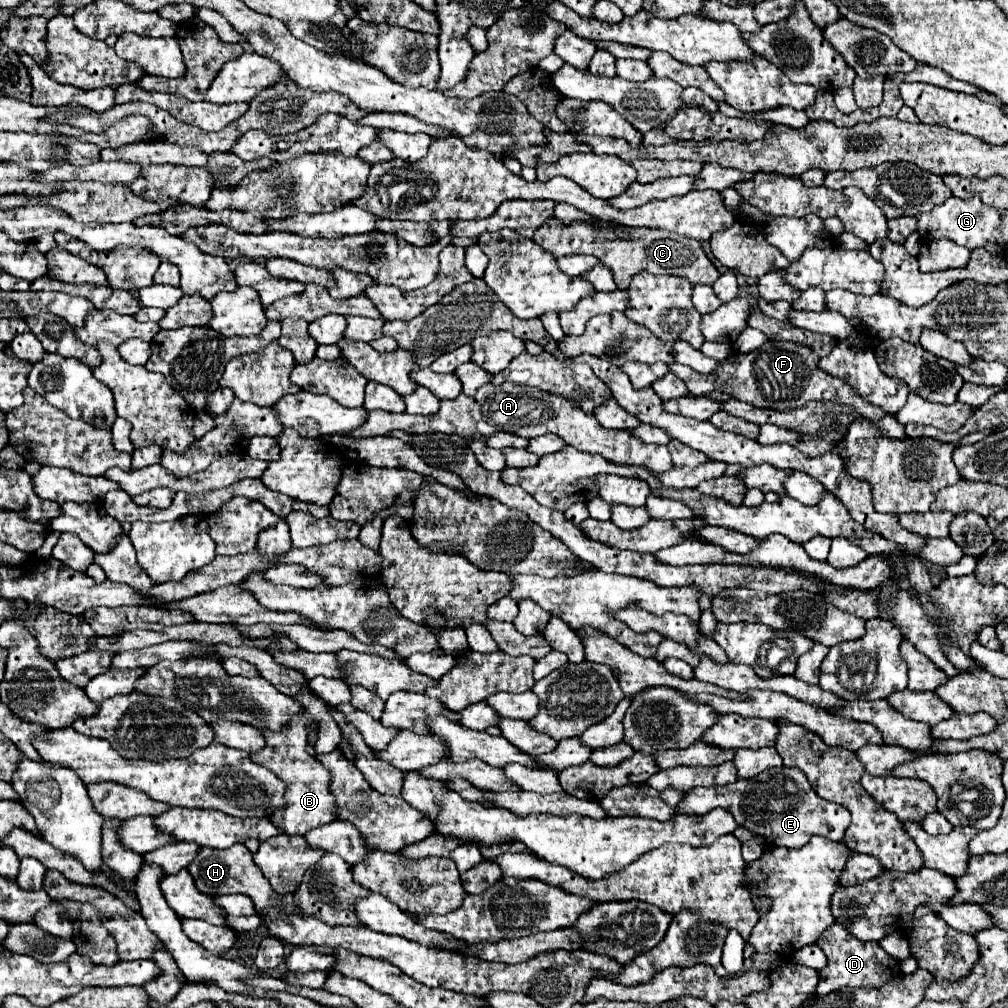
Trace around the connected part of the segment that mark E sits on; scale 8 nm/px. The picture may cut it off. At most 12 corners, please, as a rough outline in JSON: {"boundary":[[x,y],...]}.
{"boundary":[[805,774],[693,788],[681,814],[731,812],[771,846],[815,834],[843,840],[847,808],[821,800]]}

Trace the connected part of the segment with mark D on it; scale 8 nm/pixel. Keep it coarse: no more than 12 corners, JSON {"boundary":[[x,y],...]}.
{"boundary":[[829,926],[817,994],[881,988],[901,974],[879,942]]}

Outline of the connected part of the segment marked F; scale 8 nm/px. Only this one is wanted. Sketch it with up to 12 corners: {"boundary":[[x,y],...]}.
{"boundary":[[769,340],[711,374],[671,364],[693,396],[719,390],[769,410],[807,402],[883,408],[819,368],[807,346]]}

